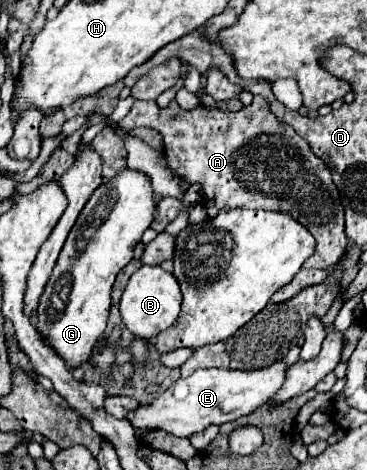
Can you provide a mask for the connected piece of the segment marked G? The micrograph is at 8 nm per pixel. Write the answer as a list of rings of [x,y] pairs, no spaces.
[[[126,168],[124,172],[120,172],[114,178],[114,182],[102,184],[92,194],[92,198],[80,212],[74,228],[70,230],[70,234],[64,242],[64,248],[58,256],[58,262],[52,270],[52,276],[48,278],[48,284],[40,298],[40,304],[36,308],[36,324],[34,324],[38,334],[42,336],[42,340],[46,340],[46,344],[52,346],[56,350],[56,354],[66,362],[68,370],[74,370],[74,368],[86,364],[92,356],[94,346],[102,340],[102,334],[104,334],[106,322],[108,322],[108,310],[112,304],[112,300],[110,300],[112,284],[114,284],[118,272],[132,260],[136,244],[140,242],[144,230],[152,224],[154,208],[156,208],[156,202],[154,202],[154,192],[152,192],[150,180],[144,174]]]

